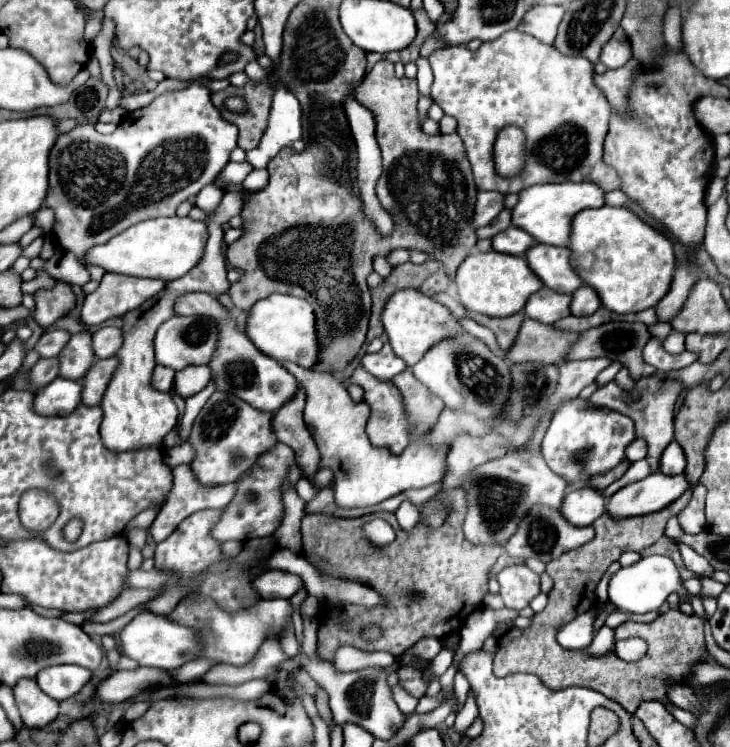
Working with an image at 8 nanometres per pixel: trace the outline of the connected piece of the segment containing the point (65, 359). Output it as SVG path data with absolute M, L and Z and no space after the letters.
M82 331L70 337L68 345L58 355L60 361L60 371L58 375L64 379L82 379L88 367L94 363L94 353L90 347L90 333Z

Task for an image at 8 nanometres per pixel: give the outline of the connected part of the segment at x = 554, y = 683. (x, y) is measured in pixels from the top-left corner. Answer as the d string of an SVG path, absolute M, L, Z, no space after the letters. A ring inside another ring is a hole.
M690 491L684 493L678 501L670 503L668 507L648 513L644 517L628 517L628 519L614 519L608 511L600 515L592 527L596 531L596 537L562 557L550 561L546 565L546 573L554 579L554 587L548 593L548 605L542 613L534 615L534 623L528 629L510 629L510 635L504 635L504 641L498 643L498 653L494 657L494 675L506 677L510 673L534 673L540 677L540 681L550 689L562 689L562 687L590 687L594 691L600 691L608 699L614 699L620 703L628 713L634 713L638 705L646 699L658 699L666 701L666 681L680 681L690 665L704 659L706 653L704 621L698 615L686 615L679 609L669 609L650 625L648 623L636 623L626 621L616 627L616 639L628 639L628 637L640 637L648 643L646 655L636 663L626 663L616 657L614 651L606 653L604 657L588 657L584 651L568 651L562 649L556 641L556 631L564 623L572 621L578 615L578 603L592 579L592 587L602 579L604 571L610 567L610 563L618 561L618 557L624 551L642 551L656 543L664 535L666 521L674 515L678 515L688 499Z

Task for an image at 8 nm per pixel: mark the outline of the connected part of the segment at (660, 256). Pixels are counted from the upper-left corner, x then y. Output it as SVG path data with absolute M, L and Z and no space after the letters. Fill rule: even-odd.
M598 207L576 213L570 221L570 265L582 277L582 283L596 289L602 307L614 313L634 313L654 307L668 291L674 273L674 249L666 235L654 231L632 211L624 207Z

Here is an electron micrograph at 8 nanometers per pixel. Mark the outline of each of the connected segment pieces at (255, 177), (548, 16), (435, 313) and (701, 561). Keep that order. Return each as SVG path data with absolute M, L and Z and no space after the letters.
M254 169L248 173L248 177L244 179L244 189L246 191L258 191L268 183L268 171L266 169Z
M536 5L520 21L518 31L524 31L546 45L554 45L556 29L564 17L562 5Z
M402 289L392 295L392 299L386 303L382 313L382 323L388 335L388 341L398 357L402 357L410 367L424 357L432 345L444 341L446 337L456 337L460 333L466 333L466 329L458 323L458 319L436 299L422 295L416 289Z
M678 543L678 547L680 547L680 553L682 553L682 559L684 559L686 569L692 571L696 577L714 573L714 567L712 567L702 555L698 555L694 549L690 549L690 547L684 545L684 543Z

